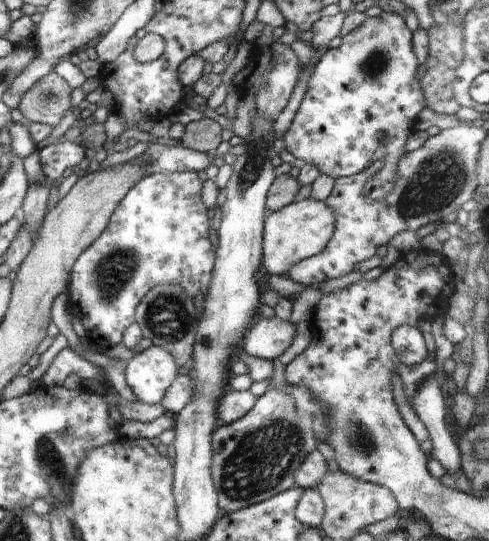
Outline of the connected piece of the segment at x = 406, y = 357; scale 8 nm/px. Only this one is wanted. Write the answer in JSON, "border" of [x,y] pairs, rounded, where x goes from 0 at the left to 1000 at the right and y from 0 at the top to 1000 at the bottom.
{"border":[[[843,599],[814,603],[800,617],[800,638],[818,671],[855,677],[875,656],[863,614]]]}

